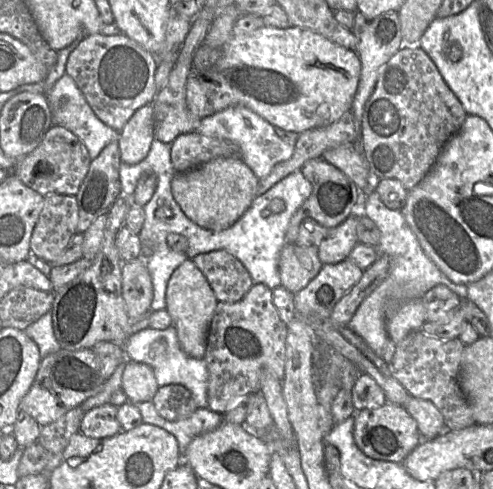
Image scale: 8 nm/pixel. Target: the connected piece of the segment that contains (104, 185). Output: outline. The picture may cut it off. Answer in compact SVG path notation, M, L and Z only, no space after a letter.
M119 141L106 145L99 156L92 160L76 199L79 209L77 233L88 227L122 195L120 181Z

